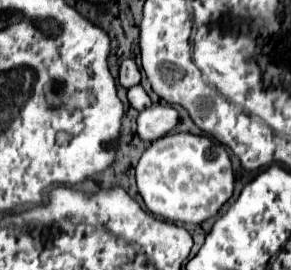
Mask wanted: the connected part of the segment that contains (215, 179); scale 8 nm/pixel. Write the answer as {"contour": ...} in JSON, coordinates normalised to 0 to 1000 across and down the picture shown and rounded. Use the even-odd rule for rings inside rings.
{"contour":[[[598,493],[522,522],[467,619],[474,715],[502,774],[591,826],[701,826],[797,730],[804,641],[784,559],[742,515],[660,493]]]}

